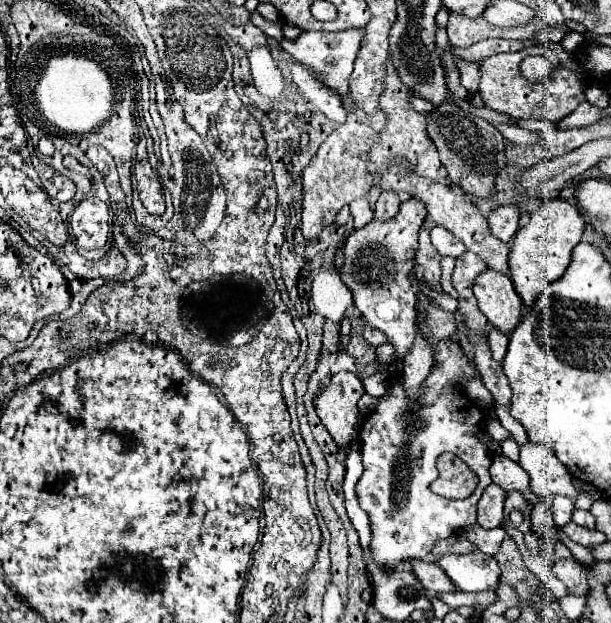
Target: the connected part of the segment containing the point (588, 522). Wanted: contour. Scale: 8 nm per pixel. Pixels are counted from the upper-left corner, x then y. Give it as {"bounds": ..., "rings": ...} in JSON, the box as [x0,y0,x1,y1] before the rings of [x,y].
{"bounds":[573,508,595,530],"rings":[[[575,508],[573,510],[573,522],[583,526],[583,528],[589,528],[589,530],[595,528],[595,518],[593,518],[593,514],[589,510],[577,510]]]}

